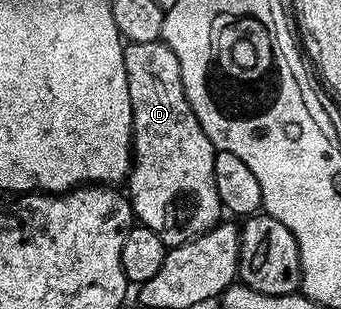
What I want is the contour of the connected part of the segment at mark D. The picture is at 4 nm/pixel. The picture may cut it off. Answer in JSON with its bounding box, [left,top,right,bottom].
[123,39,221,247]

